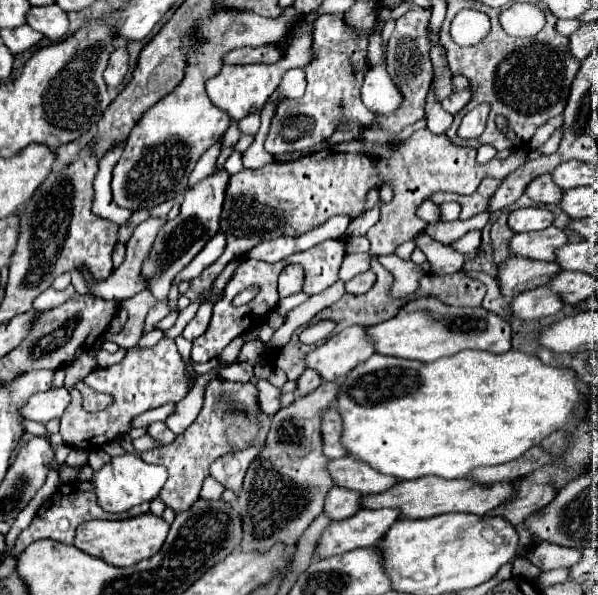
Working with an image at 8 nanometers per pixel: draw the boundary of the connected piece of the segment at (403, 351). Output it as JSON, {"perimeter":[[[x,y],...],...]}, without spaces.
{"perimeter":[[[413,296],[397,316],[383,324],[369,326],[365,334],[371,338],[375,352],[383,356],[409,358],[419,362],[433,362],[443,356],[453,356],[465,348],[503,354],[511,348],[511,326],[501,316],[485,308],[447,306],[437,296]]]}

